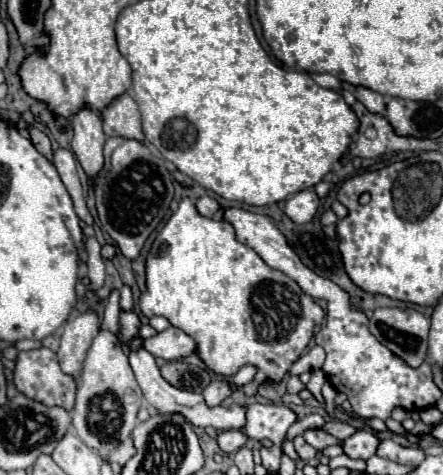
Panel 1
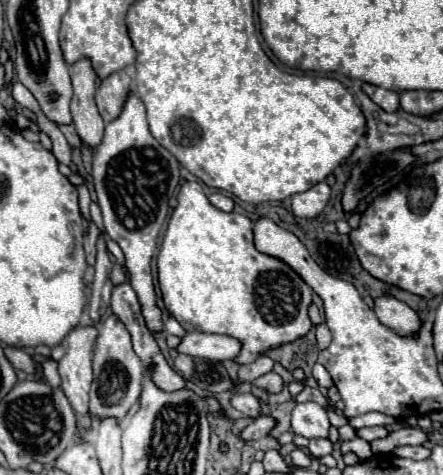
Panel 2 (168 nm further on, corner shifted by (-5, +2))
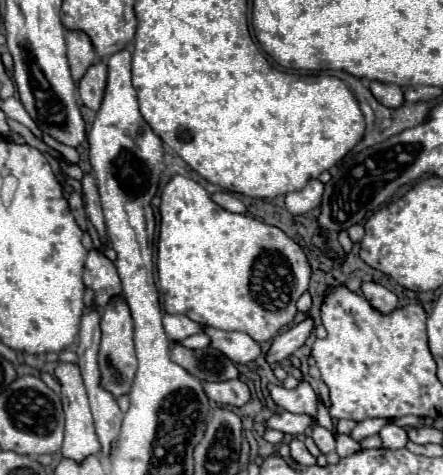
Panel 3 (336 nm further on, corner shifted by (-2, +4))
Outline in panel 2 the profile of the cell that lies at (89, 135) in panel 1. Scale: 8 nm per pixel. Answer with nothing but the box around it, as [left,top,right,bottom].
[69,58,105,148]

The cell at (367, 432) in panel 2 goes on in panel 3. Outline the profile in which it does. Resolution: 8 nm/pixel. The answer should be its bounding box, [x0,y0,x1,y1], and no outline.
[378,424,408,450]

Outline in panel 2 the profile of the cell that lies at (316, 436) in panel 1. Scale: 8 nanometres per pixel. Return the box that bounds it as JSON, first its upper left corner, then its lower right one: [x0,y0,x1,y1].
[291,402,329,438]

